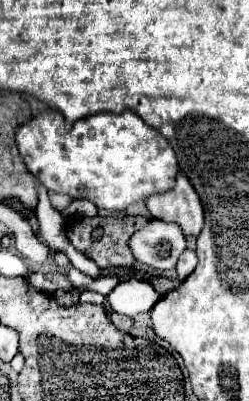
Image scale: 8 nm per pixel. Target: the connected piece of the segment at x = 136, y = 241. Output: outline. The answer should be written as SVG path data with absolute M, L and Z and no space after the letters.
M149 221L145 229L129 239L129 245L133 255L137 255L137 261L155 269L173 269L177 257L185 249L185 235L173 223Z

